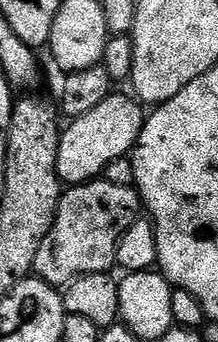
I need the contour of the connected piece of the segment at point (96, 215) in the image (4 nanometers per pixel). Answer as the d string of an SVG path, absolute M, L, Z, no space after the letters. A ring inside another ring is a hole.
M103 179L65 188L56 218L38 247L35 276L53 287L64 287L87 273L107 273L116 265L120 236L138 219L142 202L133 186L118 187Z

